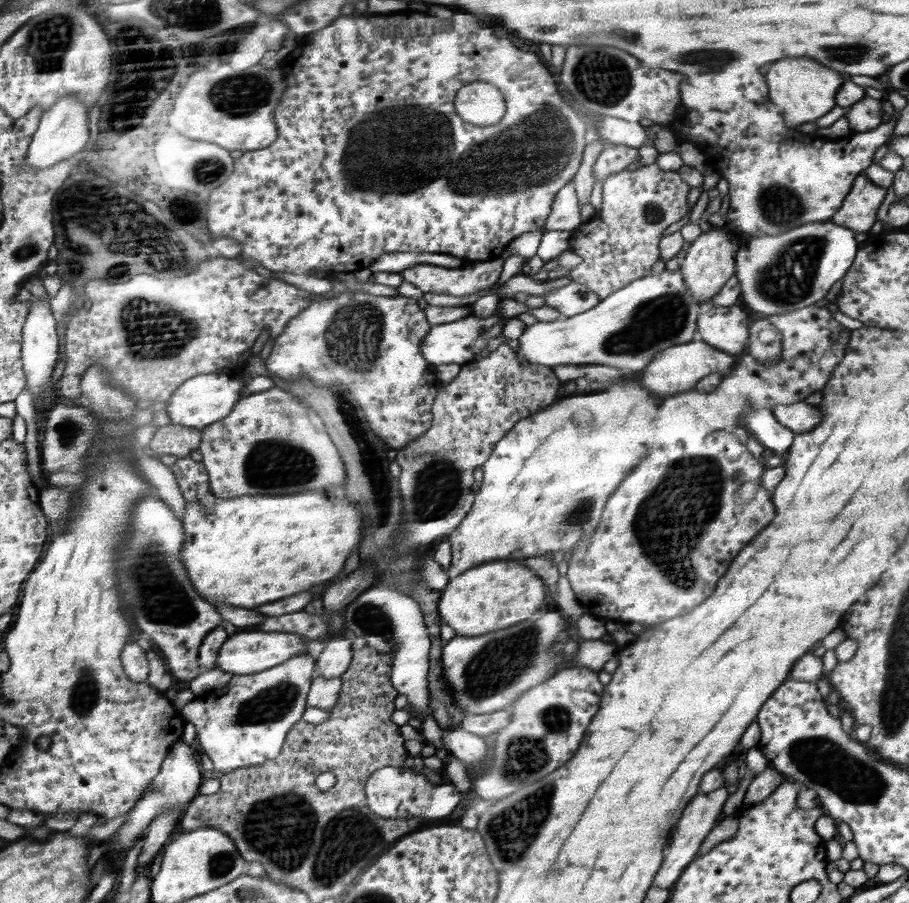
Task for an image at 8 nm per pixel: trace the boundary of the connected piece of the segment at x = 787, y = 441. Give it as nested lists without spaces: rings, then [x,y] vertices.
[[[749,408],[744,427],[765,448],[770,448],[777,456],[789,452],[794,444],[795,431],[780,423],[770,408]]]

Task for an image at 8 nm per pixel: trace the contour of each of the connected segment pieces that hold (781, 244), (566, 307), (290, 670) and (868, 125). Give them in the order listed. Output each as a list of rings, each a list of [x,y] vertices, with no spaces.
[[[831,221],[812,223],[786,234],[750,238],[737,233],[739,245],[738,282],[741,295],[750,311],[762,314],[788,314],[818,300],[848,272],[858,251],[856,234],[851,228]]]
[[[572,280],[566,286],[548,292],[541,300],[546,306],[558,310],[563,318],[590,310],[601,301],[585,285]]]
[[[304,653],[259,673],[234,674],[226,686],[194,698],[190,703],[184,704],[180,713],[195,727],[196,744],[213,762],[214,772],[226,775],[237,769],[263,765],[279,756],[288,734],[302,721],[307,708],[307,694],[316,675],[315,659],[310,653]]]
[[[865,95],[860,102],[856,102],[846,112],[846,120],[852,131],[856,133],[868,132],[883,124],[884,113],[880,99],[874,100],[874,98]]]

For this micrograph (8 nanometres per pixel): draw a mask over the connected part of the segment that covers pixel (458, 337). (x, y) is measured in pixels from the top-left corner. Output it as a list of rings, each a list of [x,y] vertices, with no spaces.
[[[472,313],[460,320],[434,326],[422,344],[424,359],[433,366],[453,363],[462,366],[471,361],[471,342],[497,323],[495,314],[484,320]]]

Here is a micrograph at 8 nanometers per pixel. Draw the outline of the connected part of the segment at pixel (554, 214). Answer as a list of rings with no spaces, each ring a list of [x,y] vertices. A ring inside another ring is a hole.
[[[567,182],[555,196],[555,202],[547,224],[543,231],[572,231],[582,225],[580,220],[580,205],[575,191],[575,182]]]

